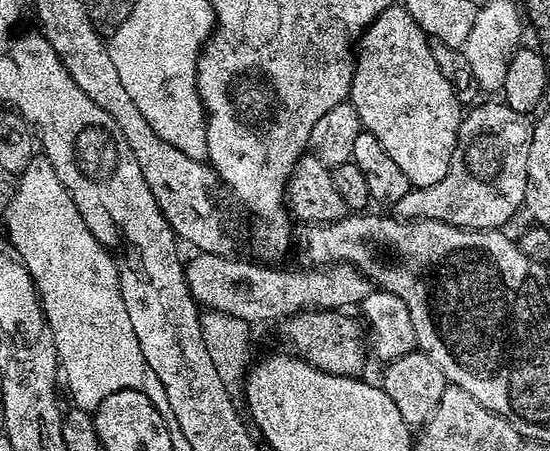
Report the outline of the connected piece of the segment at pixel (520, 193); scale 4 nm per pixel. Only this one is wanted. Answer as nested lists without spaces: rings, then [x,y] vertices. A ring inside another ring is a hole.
[[[505,102],[482,103],[475,103],[462,117],[456,150],[452,154],[448,174],[444,174],[444,178],[440,178],[436,186],[411,187],[410,192],[404,194],[404,198],[400,198],[400,202],[392,205],[393,215],[399,220],[439,220],[457,228],[471,230],[501,229],[506,226],[502,224],[508,223],[525,205],[528,186],[528,146],[532,146],[534,133],[531,121],[523,113],[509,108]]]

